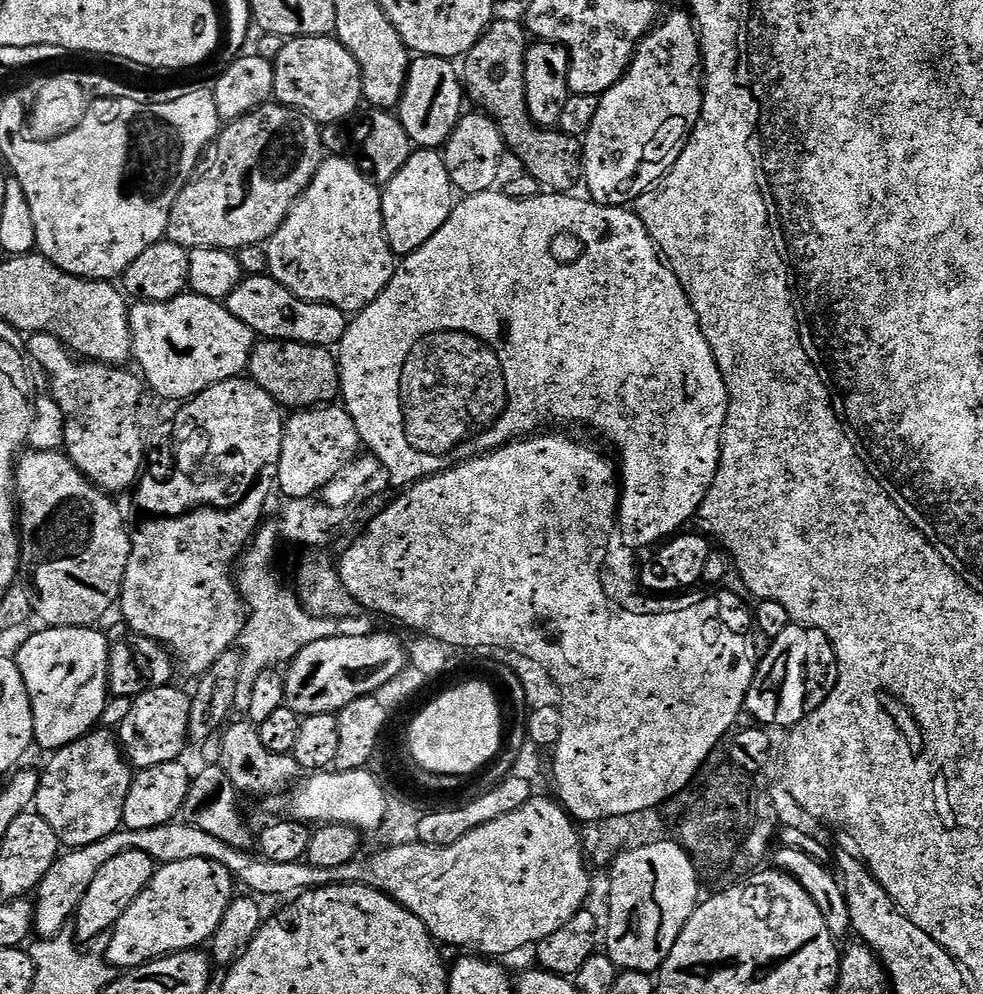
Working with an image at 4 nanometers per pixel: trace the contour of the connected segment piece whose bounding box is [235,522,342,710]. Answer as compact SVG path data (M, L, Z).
M261 523L238 560L238 591L250 613L238 641L242 658L235 707L240 710L247 710L250 706L251 691L260 674L280 666L276 664L287 665L303 648L310 646L310 642L334 638L342 632L337 621L307 612L295 591L280 581L275 572L279 542L282 542L281 529L276 524Z

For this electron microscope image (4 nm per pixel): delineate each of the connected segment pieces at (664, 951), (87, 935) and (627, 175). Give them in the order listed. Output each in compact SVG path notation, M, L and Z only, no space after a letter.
M668 839L640 847L626 847L610 865L612 877L608 880L608 904L606 903L606 923L608 922L608 955L617 969L640 971L649 974L659 973L666 962L678 934L694 914L697 904L701 903L701 877L694 870L686 850Z
M126 851L110 858L91 882L89 889L80 902L74 915L74 935L77 941L92 940L95 936L103 937L105 933L116 927L118 918L142 894L142 890L156 875L158 864L146 853Z
M684 10L672 12L663 20L664 17L637 44L636 53L632 55L624 77L599 97L597 112L582 138L582 180L589 192L589 199L598 205L631 205L642 193L655 185L672 168L700 114L702 80L698 75L698 59L701 55L694 21Z

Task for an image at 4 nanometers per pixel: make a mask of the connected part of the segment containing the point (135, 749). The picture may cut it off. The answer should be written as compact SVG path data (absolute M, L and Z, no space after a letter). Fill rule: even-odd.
M177 686L149 688L141 691L130 706L129 713L118 727L118 739L125 756L133 769L153 768L160 764L160 756L168 756L173 762L179 761L184 747L189 747L188 727L190 726L191 699Z

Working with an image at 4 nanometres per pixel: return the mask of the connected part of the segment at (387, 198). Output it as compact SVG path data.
M415 149L402 170L398 170L398 174L383 185L380 194L384 237L397 257L410 255L430 242L438 230L442 230L454 207L452 196L452 179L446 170L443 155L437 149Z

